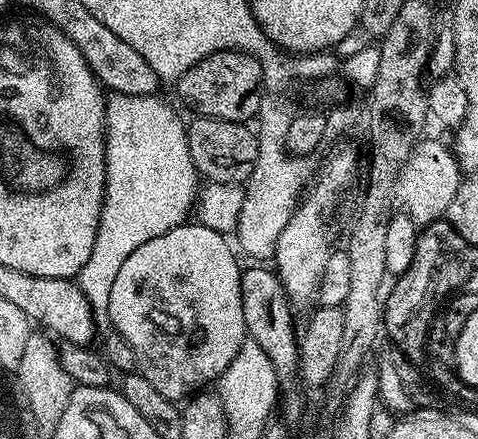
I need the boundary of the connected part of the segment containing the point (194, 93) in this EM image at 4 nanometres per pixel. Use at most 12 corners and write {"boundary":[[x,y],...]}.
{"boundary":[[217,51],[176,81],[194,110],[249,124],[260,109],[260,61]]}

